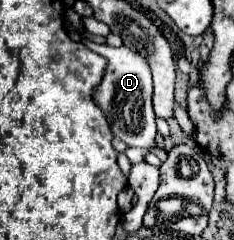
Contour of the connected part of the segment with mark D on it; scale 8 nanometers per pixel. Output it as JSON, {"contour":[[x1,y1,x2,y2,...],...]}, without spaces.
{"contour":[[85,41,89,49,103,55,109,65,105,69,101,85,95,89,95,103,105,111,105,117,111,125,111,131,115,137,125,141,129,147,153,147,157,129,155,129,155,113,151,105,153,95,153,75,151,65,147,63,145,55,139,55,137,51,131,51,129,47,109,47,109,45,97,45,91,41]]}

